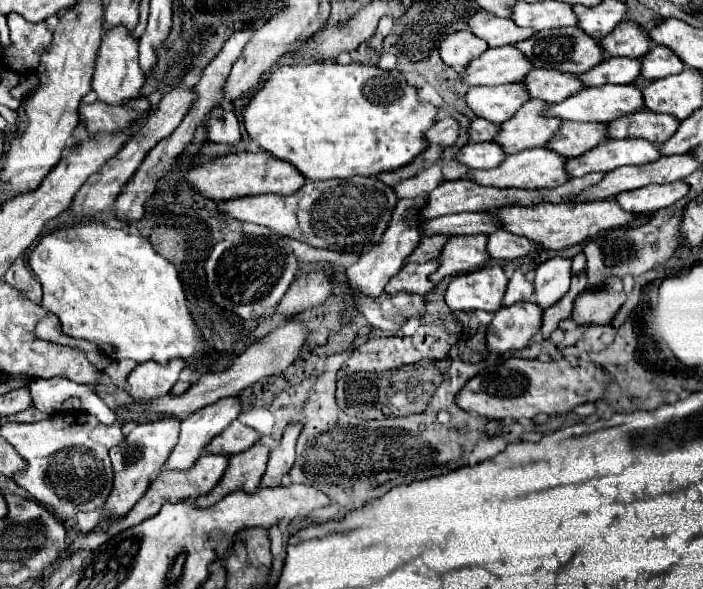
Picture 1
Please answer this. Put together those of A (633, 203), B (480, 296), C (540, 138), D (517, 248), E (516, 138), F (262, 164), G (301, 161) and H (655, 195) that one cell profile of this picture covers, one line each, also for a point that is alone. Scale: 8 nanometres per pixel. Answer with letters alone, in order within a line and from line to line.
A H
B
C E
D
F
G

